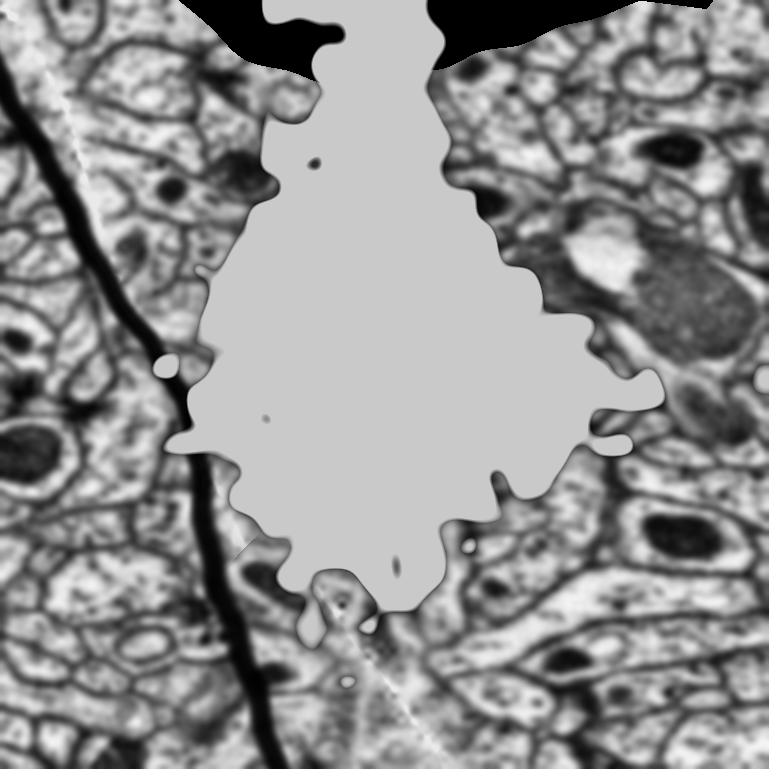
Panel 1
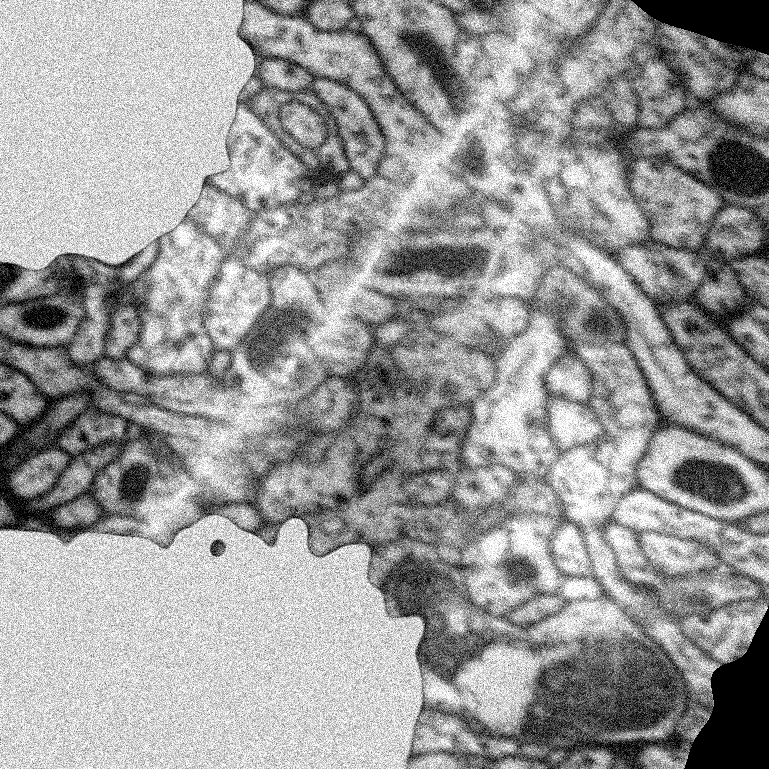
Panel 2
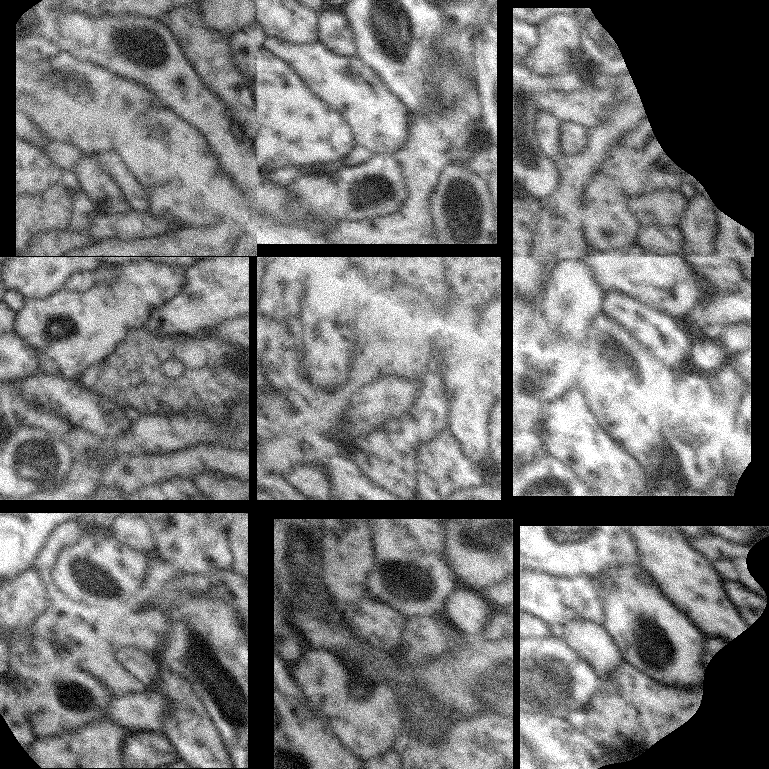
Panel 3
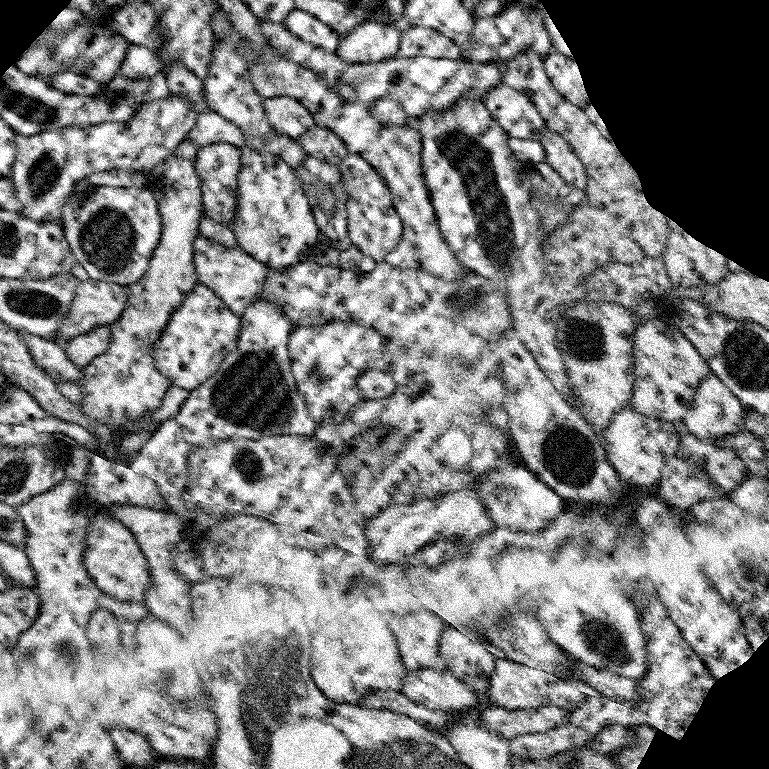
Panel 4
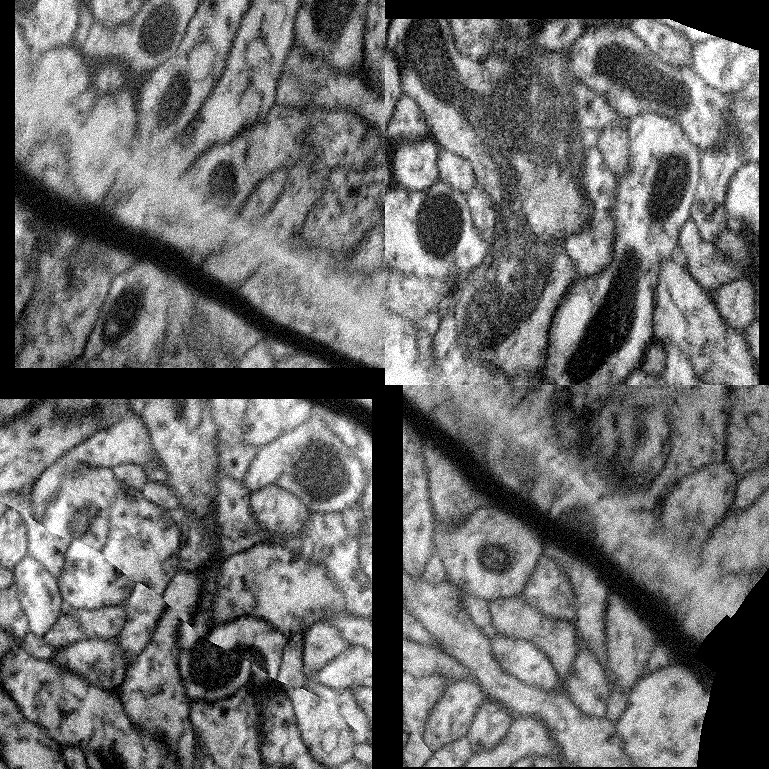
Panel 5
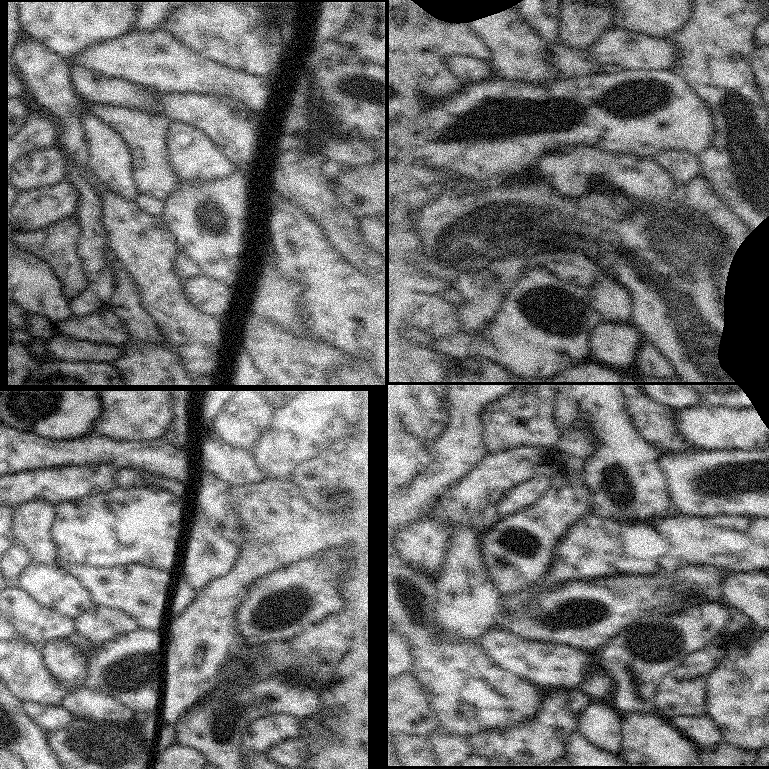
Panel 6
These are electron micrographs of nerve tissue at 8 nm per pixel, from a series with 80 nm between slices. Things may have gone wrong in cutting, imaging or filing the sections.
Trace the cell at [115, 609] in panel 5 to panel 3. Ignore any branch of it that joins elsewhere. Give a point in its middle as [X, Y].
[255, 48]

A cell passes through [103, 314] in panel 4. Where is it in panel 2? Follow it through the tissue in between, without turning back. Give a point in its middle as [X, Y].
[88, 346]

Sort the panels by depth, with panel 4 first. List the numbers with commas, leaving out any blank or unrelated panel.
4, 2, 1, 5, 6, 3

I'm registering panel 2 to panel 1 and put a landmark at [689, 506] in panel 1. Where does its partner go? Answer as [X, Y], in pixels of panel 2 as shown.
[707, 513]

